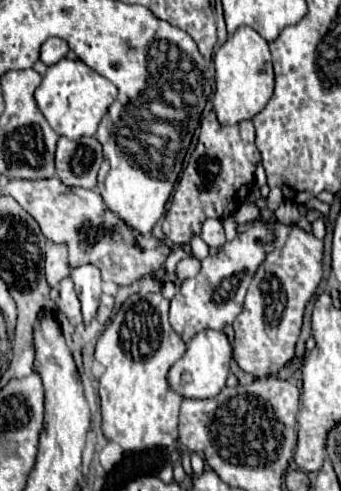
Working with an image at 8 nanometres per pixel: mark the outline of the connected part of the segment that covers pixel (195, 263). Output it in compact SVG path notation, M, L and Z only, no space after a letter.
M182 259L178 261L178 277L188 279L194 277L200 271L200 261L198 259Z

